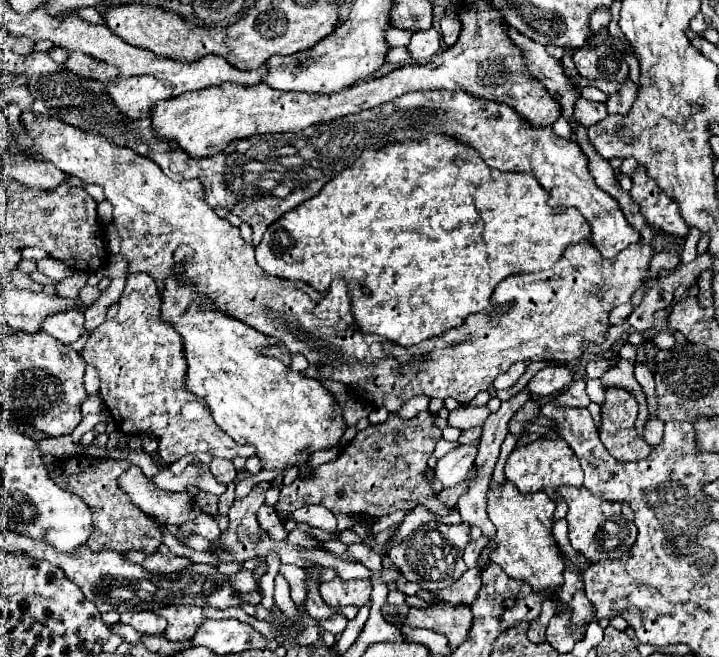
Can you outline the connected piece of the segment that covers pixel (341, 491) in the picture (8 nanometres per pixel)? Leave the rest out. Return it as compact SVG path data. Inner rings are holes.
M422 411L414 419L390 415L386 423L358 431L352 443L348 443L348 447L342 449L334 461L314 469L316 477L308 477L308 481L296 479L292 485L282 487L276 511L288 519L292 509L318 503L334 515L346 513L384 517L398 509L410 511L416 505L424 505L436 515L448 515L454 507L440 505L432 483L426 479L428 459L440 439L442 431L434 425L434 415L428 411Z

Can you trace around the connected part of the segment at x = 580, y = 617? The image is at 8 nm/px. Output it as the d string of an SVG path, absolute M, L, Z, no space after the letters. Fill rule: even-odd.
M580 591L574 595L574 599L570 603L566 603L568 607L572 607L572 627L582 625L584 621L594 621L594 613L592 613L592 605L586 599L586 593Z

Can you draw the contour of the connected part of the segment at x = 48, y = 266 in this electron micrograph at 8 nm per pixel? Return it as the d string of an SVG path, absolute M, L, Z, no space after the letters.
M52 257L40 259L40 261L38 261L38 271L42 271L46 277L56 279L56 281L60 281L60 279L72 275L72 269L70 269L66 263L62 263L62 261L54 261Z

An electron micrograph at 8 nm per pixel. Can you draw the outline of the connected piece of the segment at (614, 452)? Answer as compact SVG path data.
M606 389L606 399L600 407L600 439L612 457L618 461L636 461L650 455L650 445L636 433L634 427L626 427L624 421L636 421L638 401L626 389Z

